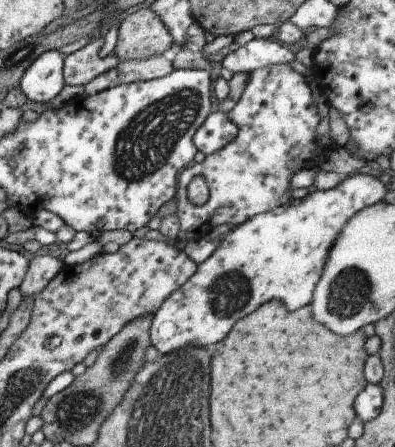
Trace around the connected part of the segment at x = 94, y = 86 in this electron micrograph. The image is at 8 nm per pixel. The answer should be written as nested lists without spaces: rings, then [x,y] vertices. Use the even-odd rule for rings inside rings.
[[[160,55],[147,59],[120,61],[113,69],[96,75],[84,87],[86,95],[93,95],[116,85],[157,79],[172,72],[172,64]]]

